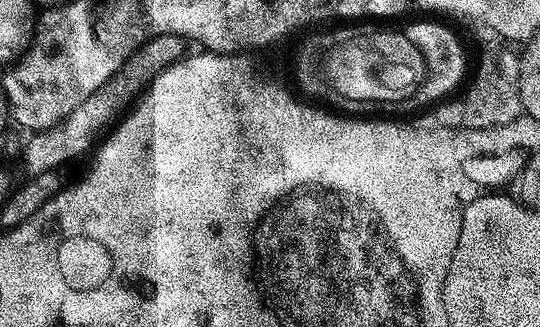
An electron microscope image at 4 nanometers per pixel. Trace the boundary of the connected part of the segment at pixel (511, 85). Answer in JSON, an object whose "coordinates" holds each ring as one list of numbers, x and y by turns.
{"coordinates":[[492,39,492,42,489,43,488,46,485,47,484,50,480,53,480,62,476,65,476,74,471,74,470,80,467,82,466,88,468,87,468,90,464,93,464,106,460,109,460,117,462,120,463,128,465,129,489,129,490,127,502,127,506,123,514,123,519,119,519,117,522,116,524,113,524,104,522,103,522,95,520,94,520,58,517,56,517,54,514,52,511,53,508,49,509,46,505,44,503,40,500,39]]}

